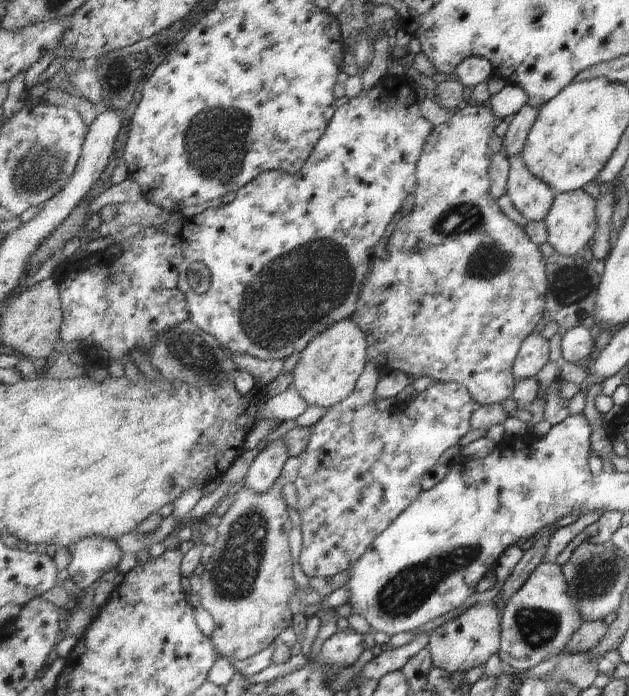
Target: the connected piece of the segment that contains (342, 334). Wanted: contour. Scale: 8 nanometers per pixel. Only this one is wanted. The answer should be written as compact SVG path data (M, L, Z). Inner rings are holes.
M352 318L337 322L311 340L303 350L293 371L292 387L307 404L330 409L353 394L359 378L365 372L368 352L366 333Z

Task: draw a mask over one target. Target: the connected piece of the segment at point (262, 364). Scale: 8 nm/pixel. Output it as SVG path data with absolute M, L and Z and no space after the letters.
M228 353L241 369L247 370L254 379L254 384L260 389L267 389L285 368L285 360L259 360L251 355Z

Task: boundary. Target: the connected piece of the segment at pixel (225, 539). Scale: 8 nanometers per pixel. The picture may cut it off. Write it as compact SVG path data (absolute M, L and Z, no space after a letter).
M291 457L287 461L287 466L289 476L287 474L280 476L269 492L257 494L255 490L243 486L234 494L233 503L220 518L217 526L217 538L213 544L215 552L199 575L202 587L197 594L201 596L202 608L214 619L212 640L220 656L233 661L245 660L263 652L285 628L293 627L294 624L293 610L289 606L291 596L298 594L297 582L293 578L293 557L290 547L294 525L287 514L290 506L283 496L283 487L295 484L295 480L299 478L301 458Z

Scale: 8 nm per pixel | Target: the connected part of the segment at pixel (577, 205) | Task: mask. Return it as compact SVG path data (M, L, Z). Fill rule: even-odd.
M583 189L555 193L553 202L543 218L547 232L546 243L561 256L581 253L595 232L595 202Z

